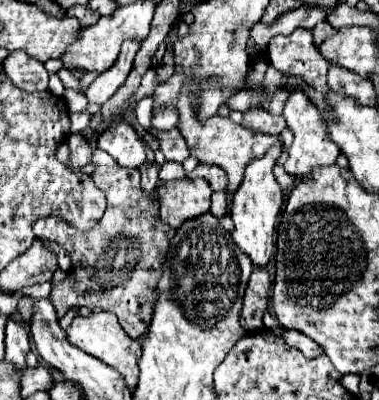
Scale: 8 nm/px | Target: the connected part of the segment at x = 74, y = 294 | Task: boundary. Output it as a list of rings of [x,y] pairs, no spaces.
[[[94,149],[92,163],[96,165],[92,181],[108,199],[104,217],[94,225],[94,229],[80,231],[56,215],[34,223],[36,237],[60,243],[70,255],[78,255],[78,279],[70,271],[62,283],[52,283],[50,301],[54,303],[58,319],[62,319],[70,307],[78,305],[86,305],[92,311],[110,311],[118,317],[122,329],[132,339],[140,339],[150,323],[154,291],[162,275],[160,267],[166,259],[166,243],[174,231],[160,221],[160,215],[152,215],[152,207],[158,207],[158,197],[154,193],[142,193],[138,169],[120,167],[106,151],[100,149]]]

